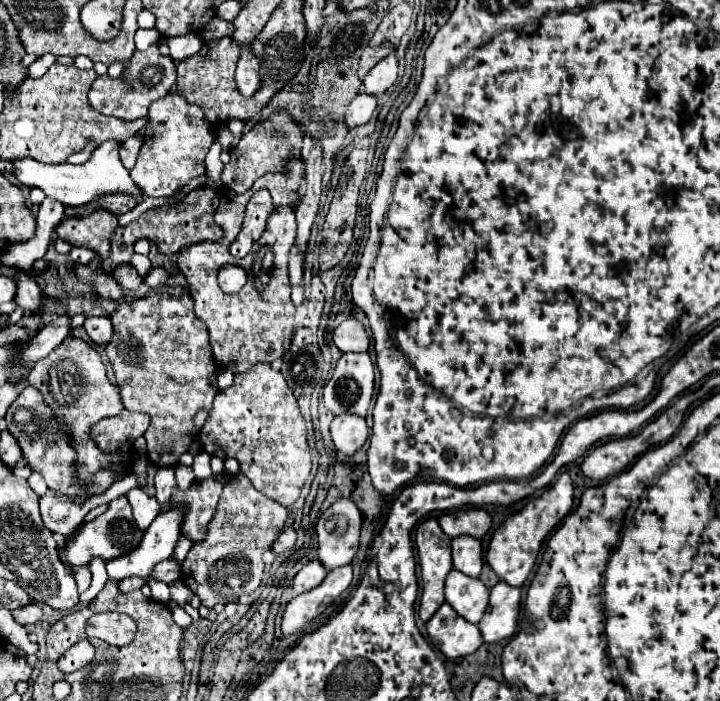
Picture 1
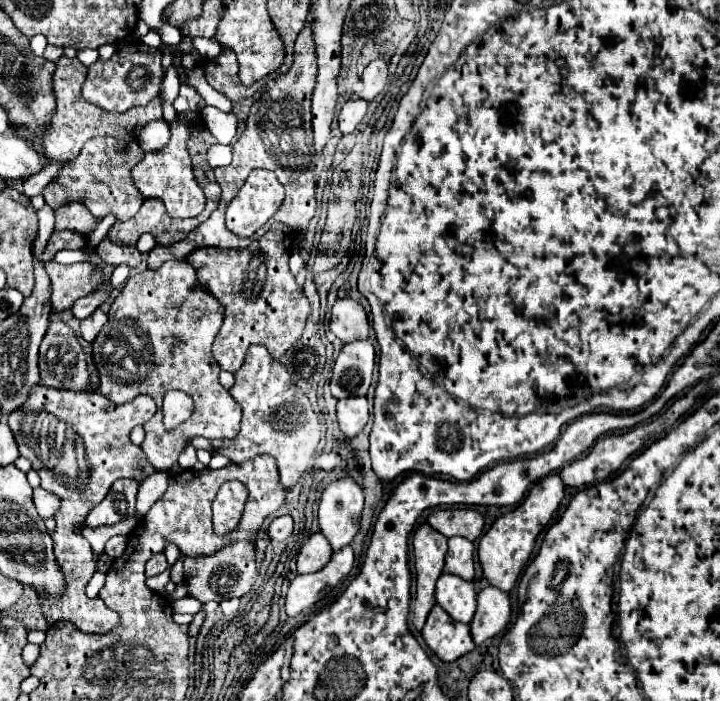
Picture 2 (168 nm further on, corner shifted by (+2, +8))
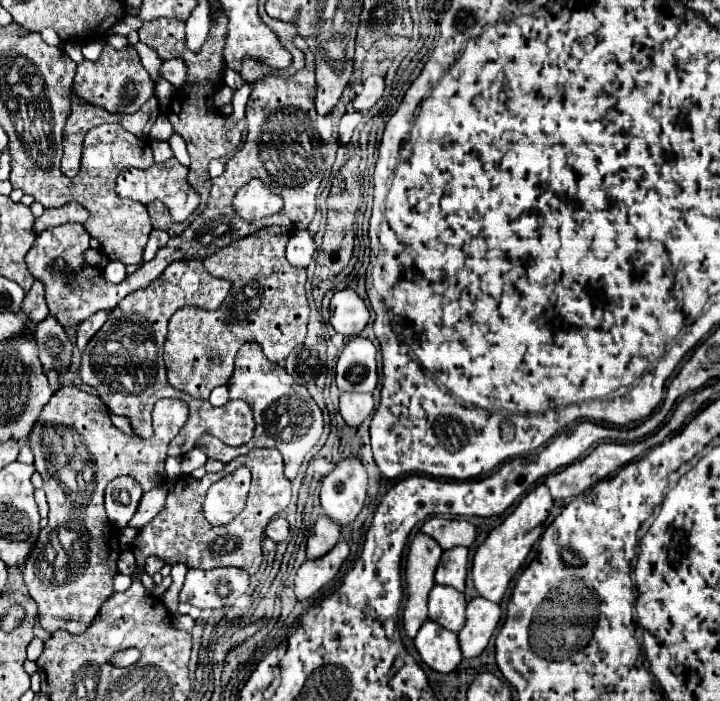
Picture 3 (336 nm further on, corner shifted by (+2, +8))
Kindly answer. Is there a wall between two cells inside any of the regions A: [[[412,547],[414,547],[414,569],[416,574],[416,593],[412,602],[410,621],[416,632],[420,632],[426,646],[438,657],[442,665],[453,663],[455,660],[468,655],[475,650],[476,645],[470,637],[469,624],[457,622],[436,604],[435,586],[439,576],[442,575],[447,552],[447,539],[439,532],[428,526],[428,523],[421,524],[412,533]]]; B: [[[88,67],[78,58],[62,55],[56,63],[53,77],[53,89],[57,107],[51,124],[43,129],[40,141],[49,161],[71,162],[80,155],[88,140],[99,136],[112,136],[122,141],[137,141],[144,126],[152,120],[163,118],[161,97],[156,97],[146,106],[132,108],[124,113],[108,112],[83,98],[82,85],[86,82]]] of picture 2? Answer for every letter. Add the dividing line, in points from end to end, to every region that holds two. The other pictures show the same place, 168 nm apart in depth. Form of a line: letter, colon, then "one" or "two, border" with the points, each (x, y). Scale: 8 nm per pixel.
A: two, border (435, 603), (429, 610), (420, 632)
B: one

